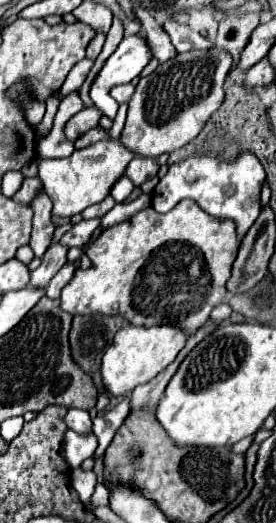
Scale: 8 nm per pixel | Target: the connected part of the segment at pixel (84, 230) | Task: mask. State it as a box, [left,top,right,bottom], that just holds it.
[60,217,100,247]

